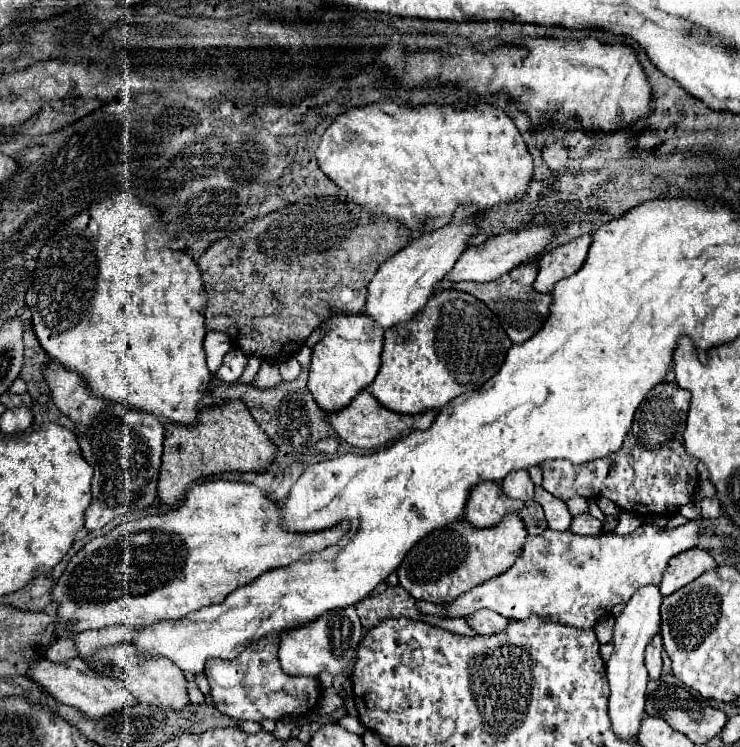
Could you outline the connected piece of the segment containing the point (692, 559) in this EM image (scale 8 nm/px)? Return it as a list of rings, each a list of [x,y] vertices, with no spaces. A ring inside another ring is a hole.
[[[700,548],[684,550],[682,554],[678,554],[670,560],[670,566],[666,568],[666,574],[660,582],[660,592],[664,596],[668,596],[668,594],[684,588],[688,582],[696,580],[704,572],[714,570],[716,566],[718,564],[706,550],[700,550]]]

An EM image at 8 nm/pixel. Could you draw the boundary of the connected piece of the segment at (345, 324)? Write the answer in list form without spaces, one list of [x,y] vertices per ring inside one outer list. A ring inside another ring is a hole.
[[[336,314],[328,322],[324,322],[328,334],[314,346],[312,350],[312,366],[308,388],[324,412],[338,412],[346,408],[362,390],[366,390],[378,370],[380,370],[380,352],[382,352],[382,338],[384,332],[370,322],[364,314]]]

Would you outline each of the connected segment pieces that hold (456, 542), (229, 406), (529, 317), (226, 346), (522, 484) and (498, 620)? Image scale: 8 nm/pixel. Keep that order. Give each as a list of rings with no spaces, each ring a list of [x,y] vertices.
[[[510,514],[510,518],[504,518],[494,528],[478,530],[476,526],[470,526],[470,522],[446,526],[446,530],[436,530],[430,538],[424,538],[418,546],[414,546],[414,550],[410,550],[406,562],[398,568],[400,586],[416,600],[434,604],[454,602],[474,586],[504,574],[520,556],[526,536],[526,528],[518,514]]]
[[[242,400],[202,408],[194,428],[178,424],[164,424],[164,428],[166,436],[158,488],[158,496],[164,504],[178,504],[184,500],[188,486],[206,476],[224,472],[266,472],[278,452],[276,444],[268,438],[268,434],[262,434],[262,428],[254,422]]]
[[[530,260],[530,262],[516,266],[514,270],[510,270],[508,274],[504,274],[492,282],[478,284],[478,282],[448,282],[448,280],[444,280],[440,286],[470,292],[478,300],[486,302],[486,306],[490,306],[490,310],[500,318],[502,328],[506,330],[510,340],[514,344],[522,344],[524,340],[532,338],[540,330],[540,326],[546,322],[546,318],[550,314],[550,306],[552,306],[552,294],[538,294],[534,290],[536,276],[538,276],[538,266],[534,260]]]
[[[216,330],[206,334],[204,352],[206,352],[206,362],[208,362],[208,368],[210,368],[212,374],[220,368],[222,358],[226,356],[226,352],[230,352],[230,348],[232,348],[232,342],[230,342],[228,334],[222,334],[222,332],[216,332]]]
[[[518,470],[514,474],[508,474],[502,480],[502,490],[504,490],[506,496],[522,500],[522,502],[534,500],[534,484],[532,484],[526,470]]]
[[[478,610],[466,618],[466,622],[478,632],[478,634],[500,634],[508,628],[510,620],[496,614],[494,610]]]

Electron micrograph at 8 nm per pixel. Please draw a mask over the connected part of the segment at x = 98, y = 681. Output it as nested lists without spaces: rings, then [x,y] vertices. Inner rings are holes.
[[[42,658],[42,662],[34,664],[34,672],[30,672],[30,676],[42,688],[46,688],[46,692],[54,694],[54,698],[60,698],[62,704],[76,706],[80,712],[84,712],[88,718],[94,718],[94,720],[120,712],[126,706],[138,704],[138,700],[126,690],[126,686],[122,682],[118,682],[118,678],[100,676],[94,668],[88,666],[88,662],[84,662],[80,658],[72,658],[64,664],[50,664],[46,658]]]

